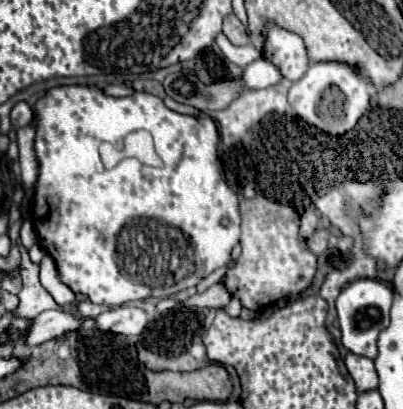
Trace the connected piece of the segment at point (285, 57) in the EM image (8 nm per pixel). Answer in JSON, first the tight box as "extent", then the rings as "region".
{"extent":[262,21,310,81],"region":[[[266,21],[264,39],[262,55],[282,71],[282,77],[298,81],[306,75],[310,57],[300,35],[278,27],[274,21]]]}

